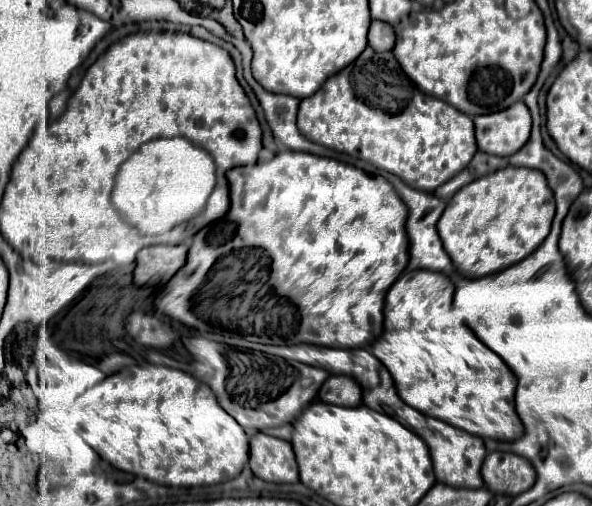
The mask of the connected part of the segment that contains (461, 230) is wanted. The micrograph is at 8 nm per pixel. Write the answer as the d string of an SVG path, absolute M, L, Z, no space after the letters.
M507 166L463 186L447 204L437 232L455 268L469 278L481 278L501 272L537 250L551 230L553 214L555 198L545 174Z

